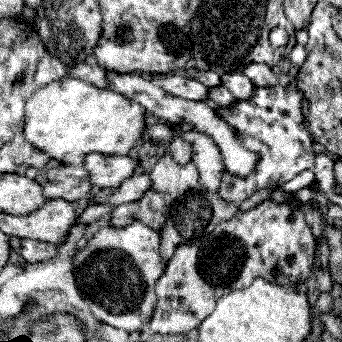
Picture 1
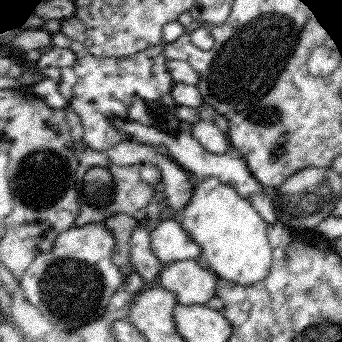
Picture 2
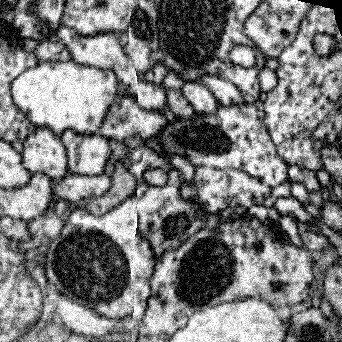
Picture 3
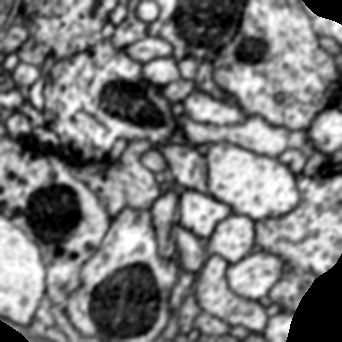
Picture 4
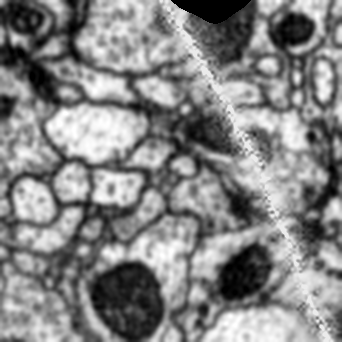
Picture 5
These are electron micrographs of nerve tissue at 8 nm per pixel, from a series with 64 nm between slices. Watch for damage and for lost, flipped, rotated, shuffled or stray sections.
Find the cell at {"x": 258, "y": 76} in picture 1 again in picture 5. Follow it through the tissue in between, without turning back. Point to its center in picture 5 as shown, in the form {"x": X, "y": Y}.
{"x": 241, "y": 90}

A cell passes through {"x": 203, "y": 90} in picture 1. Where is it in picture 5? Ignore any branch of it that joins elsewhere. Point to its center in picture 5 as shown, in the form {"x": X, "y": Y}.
{"x": 164, "y": 93}

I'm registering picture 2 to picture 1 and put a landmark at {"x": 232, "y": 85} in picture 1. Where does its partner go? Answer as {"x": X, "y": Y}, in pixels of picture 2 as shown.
{"x": 183, "y": 96}

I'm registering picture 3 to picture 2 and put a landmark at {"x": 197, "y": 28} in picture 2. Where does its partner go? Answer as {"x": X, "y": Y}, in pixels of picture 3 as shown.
{"x": 261, "y": 56}

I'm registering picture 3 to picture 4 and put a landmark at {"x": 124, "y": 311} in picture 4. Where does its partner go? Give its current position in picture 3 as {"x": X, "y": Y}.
{"x": 84, "y": 271}

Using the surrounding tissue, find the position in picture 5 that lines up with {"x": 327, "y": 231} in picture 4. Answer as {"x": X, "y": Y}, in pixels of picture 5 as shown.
{"x": 2, "y": 134}

